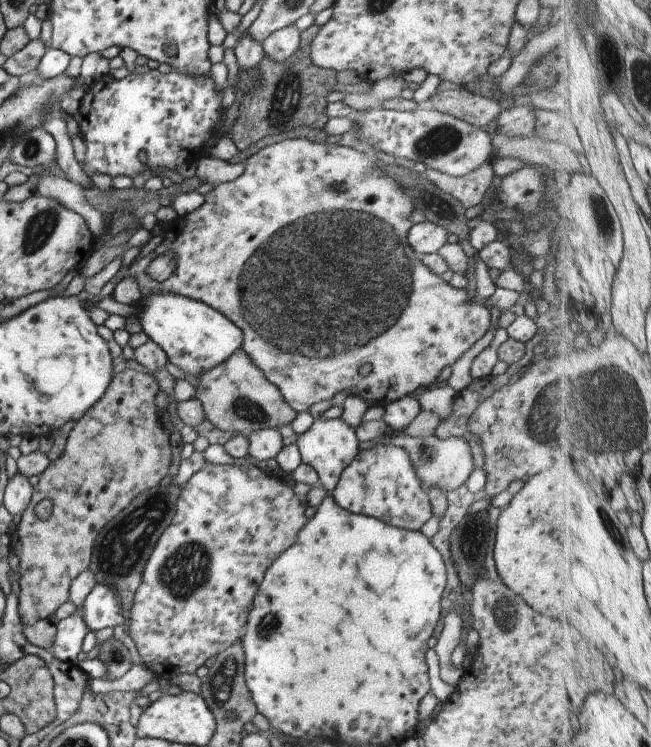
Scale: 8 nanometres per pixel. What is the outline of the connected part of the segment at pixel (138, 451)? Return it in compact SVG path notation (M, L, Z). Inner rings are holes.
M125 370L120 374L116 374L113 381L109 385L109 388L105 391L105 394L94 404L83 416L78 419L76 425L72 430L70 430L67 436L66 448L64 448L63 454L54 462L48 466L47 470L44 470L42 474L39 475L40 480L38 484L33 488L33 496L31 497L30 503L25 509L25 512L20 518L20 524L18 524L16 534L18 534L18 540L16 540L16 546L14 546L13 555L15 557L15 566L17 571L21 574L20 583L17 586L17 591L19 594L19 604L17 607L18 616L20 622L24 626L34 626L42 619L53 620L55 613L66 603L70 598L70 586L72 580L82 574L90 567L90 562L92 559L93 547L96 538L102 531L102 528L110 521L115 519L118 514L121 514L132 502L146 490L155 487L165 478L167 478L168 472L170 470L170 464L172 460L172 450L170 446L170 437L164 431L163 420L159 416L159 409L156 406L156 396L160 391L158 382L155 380L154 376L149 374L143 374L136 372L134 370ZM42 500L51 500L52 504L52 515L48 520L38 520L36 516L36 506Z

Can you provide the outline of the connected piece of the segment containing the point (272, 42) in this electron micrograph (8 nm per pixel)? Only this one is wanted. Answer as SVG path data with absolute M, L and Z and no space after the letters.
M295 24L275 31L263 41L261 46L269 60L274 63L284 63L298 51L300 40L301 34Z

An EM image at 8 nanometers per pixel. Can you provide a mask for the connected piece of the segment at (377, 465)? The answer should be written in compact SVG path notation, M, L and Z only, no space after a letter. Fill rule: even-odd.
M389 441L363 450L344 470L331 496L342 509L376 518L398 529L420 531L432 517L426 488L421 486L408 454Z

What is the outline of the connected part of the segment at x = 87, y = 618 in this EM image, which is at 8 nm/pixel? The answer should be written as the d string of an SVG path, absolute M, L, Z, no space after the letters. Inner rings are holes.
M97 584L90 590L84 602L82 602L82 618L88 626L88 630L95 632L105 627L123 626L122 596L116 588Z

